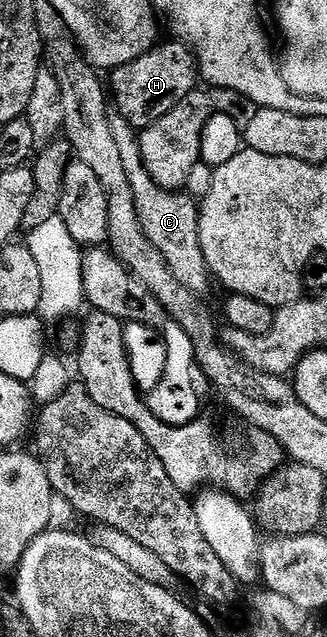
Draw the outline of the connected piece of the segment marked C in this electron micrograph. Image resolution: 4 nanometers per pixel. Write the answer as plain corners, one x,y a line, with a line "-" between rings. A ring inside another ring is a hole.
118,114
109,115
108,121
114,134
114,142
118,146
118,154
122,154
126,178
130,178
134,206
138,210
138,218
142,222
146,238
150,238
150,242
158,246
162,258
166,258
166,266
174,270
178,282
182,282
191,292
204,294
204,291
214,284
214,280
208,271
208,263
200,245
200,210
197,201
183,191
158,186
142,160
137,129

